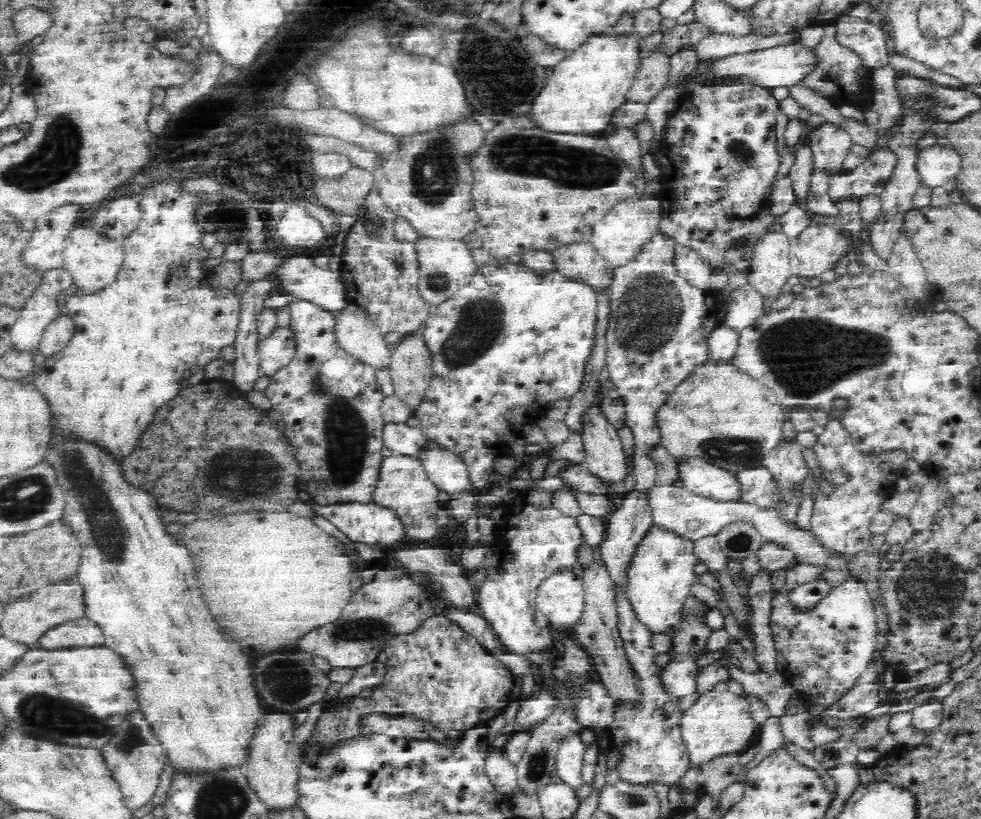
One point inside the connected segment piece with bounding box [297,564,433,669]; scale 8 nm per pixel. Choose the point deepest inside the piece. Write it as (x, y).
(393, 603)

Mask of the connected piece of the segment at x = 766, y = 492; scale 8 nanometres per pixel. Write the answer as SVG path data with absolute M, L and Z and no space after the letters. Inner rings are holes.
M766 467L743 468L732 473L740 487L736 501L769 508L773 486L771 472Z

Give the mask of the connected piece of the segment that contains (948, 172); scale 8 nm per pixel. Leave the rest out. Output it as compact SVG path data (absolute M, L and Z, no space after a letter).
M935 144L920 151L917 168L924 184L938 188L952 184L962 172L962 160L954 147Z

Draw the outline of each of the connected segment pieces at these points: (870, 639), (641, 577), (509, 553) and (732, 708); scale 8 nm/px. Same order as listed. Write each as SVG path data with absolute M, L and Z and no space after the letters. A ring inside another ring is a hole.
M849 578L839 587L832 587L830 593L808 613L800 614L788 603L787 592L781 591L773 600L771 617L772 637L778 652L788 661L788 681L795 690L809 694L812 700L823 706L844 697L847 690L858 684L859 676L872 660L874 646L878 646L879 630L874 613L873 601L864 584Z
M654 522L650 525L644 540L641 540L637 546L633 563L628 572L628 593L637 616L639 616L641 622L644 622L649 627L652 634L664 634L666 628L674 627L680 620L682 604L690 596L691 588L696 580L694 566L698 562L698 557L694 552L694 541L690 537L684 537L684 535L670 531L670 529L657 525Z
M526 490L517 491L517 496L504 505L503 511L502 522L493 533L493 543L486 546L481 561L467 573L478 592L476 607L480 608L480 616L496 633L503 649L517 654L538 652L540 648L552 646L553 632L549 627L539 629L534 624L537 592L552 574L574 570L584 535L577 518L564 514L552 503L542 508L534 506ZM480 570L484 578L474 582Z
M714 689L698 696L696 701L688 708L683 710L680 718L680 735L688 751L687 770L700 770L704 764L708 764L714 757L727 754L740 755L758 743L758 728L753 720L747 700L734 692L716 692Z

